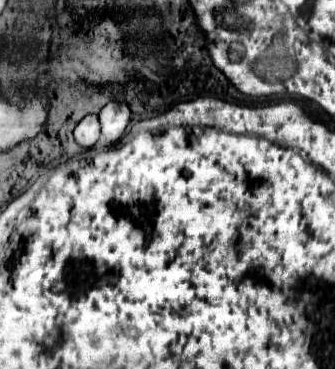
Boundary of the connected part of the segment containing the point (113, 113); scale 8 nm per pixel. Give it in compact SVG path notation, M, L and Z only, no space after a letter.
M107 102L99 112L99 120L105 142L113 144L123 136L127 124L131 122L131 110L125 102Z

